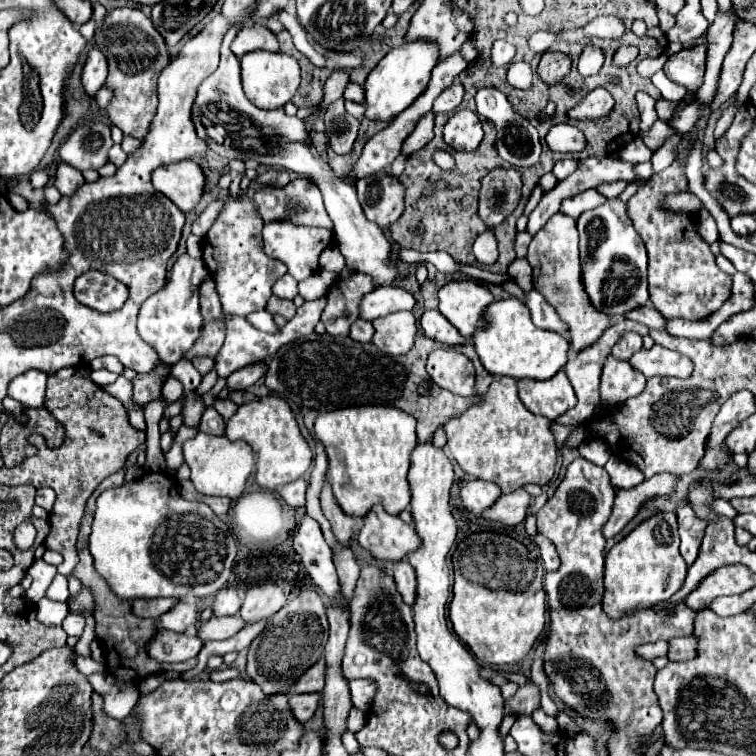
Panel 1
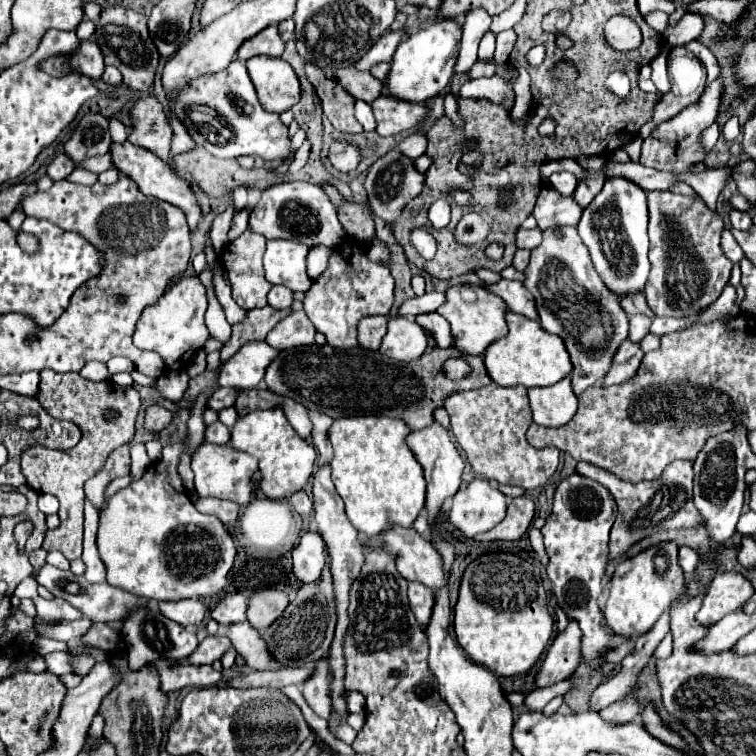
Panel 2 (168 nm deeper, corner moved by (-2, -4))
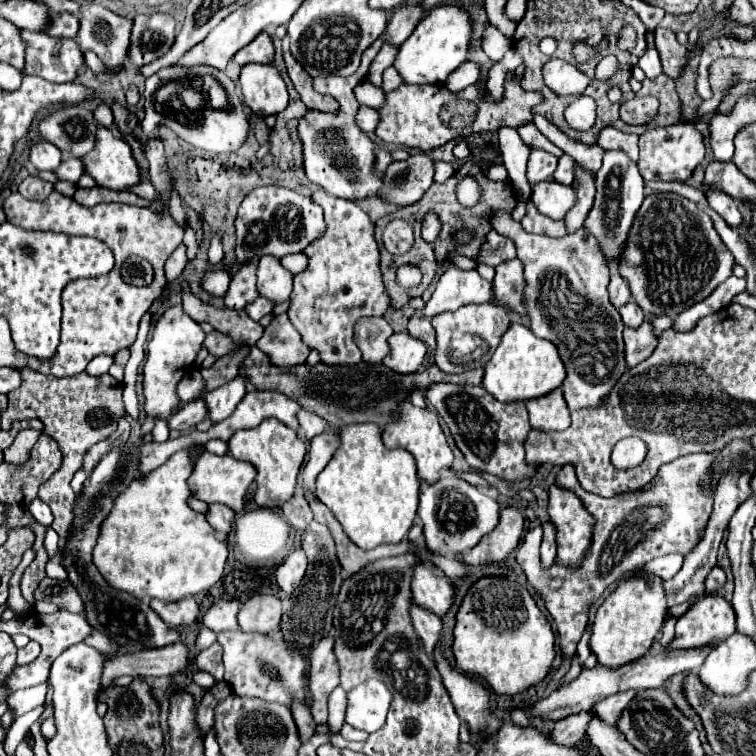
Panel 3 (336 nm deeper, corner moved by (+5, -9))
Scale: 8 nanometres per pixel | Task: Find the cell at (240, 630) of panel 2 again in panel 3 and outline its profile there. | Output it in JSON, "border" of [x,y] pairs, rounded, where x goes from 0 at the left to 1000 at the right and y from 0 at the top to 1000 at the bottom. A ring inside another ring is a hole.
{"border":[[[389,926],[389,931],[384,931],[384,939],[386,939],[386,947],[389,947],[389,955],[394,960],[394,968],[397,968],[397,979],[405,981],[413,971],[415,971],[415,952],[413,952],[413,944],[407,939],[405,931],[399,931],[397,926]]]}

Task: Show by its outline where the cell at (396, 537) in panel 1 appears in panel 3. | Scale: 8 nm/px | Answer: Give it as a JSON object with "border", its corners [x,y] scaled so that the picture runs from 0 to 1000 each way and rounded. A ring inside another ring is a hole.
{"border":[[[553,743],[548,749],[548,767],[545,767],[545,794],[566,804],[569,810],[585,815],[598,799],[598,772],[593,762],[577,751],[571,743]]]}

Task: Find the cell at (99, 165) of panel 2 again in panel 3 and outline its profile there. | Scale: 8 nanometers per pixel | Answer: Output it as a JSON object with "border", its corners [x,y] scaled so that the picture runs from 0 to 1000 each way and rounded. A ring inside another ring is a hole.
{"border":[[[98,206],[82,212],[82,217],[74,225],[74,233],[79,238],[90,238],[95,243],[103,243],[103,238],[106,238],[108,230],[111,230],[111,217],[108,217],[106,209],[98,209]]]}

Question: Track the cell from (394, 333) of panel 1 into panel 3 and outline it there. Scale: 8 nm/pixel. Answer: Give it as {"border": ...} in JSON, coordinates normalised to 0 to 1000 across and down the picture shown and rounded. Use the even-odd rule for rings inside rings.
{"border":[[[526,439],[516,444],[513,455],[516,466],[505,476],[508,484],[529,495],[545,495],[556,489],[558,476],[563,471],[563,458],[558,450],[542,444],[540,439]]]}

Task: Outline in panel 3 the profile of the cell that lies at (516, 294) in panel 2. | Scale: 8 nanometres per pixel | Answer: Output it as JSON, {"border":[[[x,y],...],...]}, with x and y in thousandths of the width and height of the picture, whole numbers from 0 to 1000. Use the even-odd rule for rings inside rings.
{"border":[[[593,354],[585,368],[579,370],[579,378],[571,389],[571,394],[561,402],[553,415],[561,421],[571,421],[590,410],[603,410],[614,402],[643,402],[653,399],[653,376],[640,370],[630,357],[614,360],[606,354]]]}

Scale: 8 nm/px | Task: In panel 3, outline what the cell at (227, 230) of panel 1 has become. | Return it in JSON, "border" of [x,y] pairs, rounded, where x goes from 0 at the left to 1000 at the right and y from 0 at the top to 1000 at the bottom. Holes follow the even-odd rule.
{"border":[[[331,341],[325,344],[325,349],[317,349],[296,392],[296,405],[325,407],[325,402],[333,402],[344,392],[339,381],[339,352],[341,352],[341,341]]]}

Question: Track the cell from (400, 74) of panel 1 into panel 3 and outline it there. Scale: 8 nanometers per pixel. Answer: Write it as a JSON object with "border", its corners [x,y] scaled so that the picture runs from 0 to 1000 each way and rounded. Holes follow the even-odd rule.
{"border":[[[595,5],[574,8],[529,61],[526,74],[521,79],[521,90],[532,101],[534,111],[587,111],[587,106],[611,82],[616,82],[619,56],[622,56],[619,16]]]}

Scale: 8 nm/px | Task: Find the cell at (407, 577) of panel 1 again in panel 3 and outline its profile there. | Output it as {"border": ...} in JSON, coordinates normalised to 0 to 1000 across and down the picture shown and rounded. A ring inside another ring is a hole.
{"border":[[[545,799],[542,802],[542,817],[545,817],[545,828],[548,828],[550,839],[561,849],[563,862],[571,865],[574,854],[582,847],[582,833],[585,833],[582,815],[574,815],[571,810],[563,810],[561,804],[553,804],[550,799]]]}

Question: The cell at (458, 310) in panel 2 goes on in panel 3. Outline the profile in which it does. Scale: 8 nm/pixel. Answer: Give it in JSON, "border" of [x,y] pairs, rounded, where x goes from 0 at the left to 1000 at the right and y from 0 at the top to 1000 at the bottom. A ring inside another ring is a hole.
{"border":[[[616,402],[601,413],[587,413],[571,421],[577,437],[577,481],[595,495],[611,495],[624,487],[638,487],[661,455],[664,442],[675,431],[675,418],[656,402]]]}

